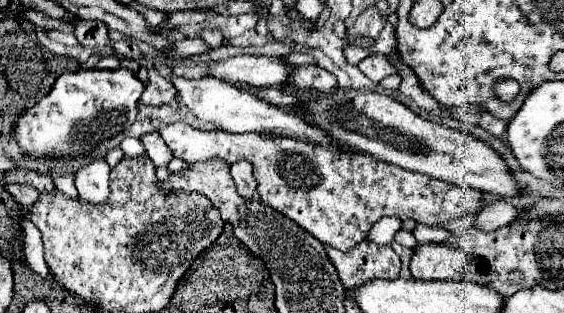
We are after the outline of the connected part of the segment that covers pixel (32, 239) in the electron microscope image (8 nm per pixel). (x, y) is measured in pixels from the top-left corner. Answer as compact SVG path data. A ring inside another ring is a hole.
M28 213L20 221L20 227L22 227L22 253L24 253L30 269L34 269L40 277L48 277L50 271L48 271L46 261L42 257L42 233L30 221Z

